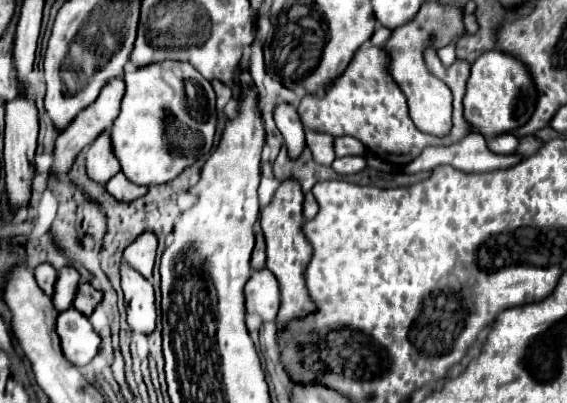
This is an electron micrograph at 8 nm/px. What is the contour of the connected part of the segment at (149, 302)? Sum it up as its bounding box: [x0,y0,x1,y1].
[121,262,155,334]

